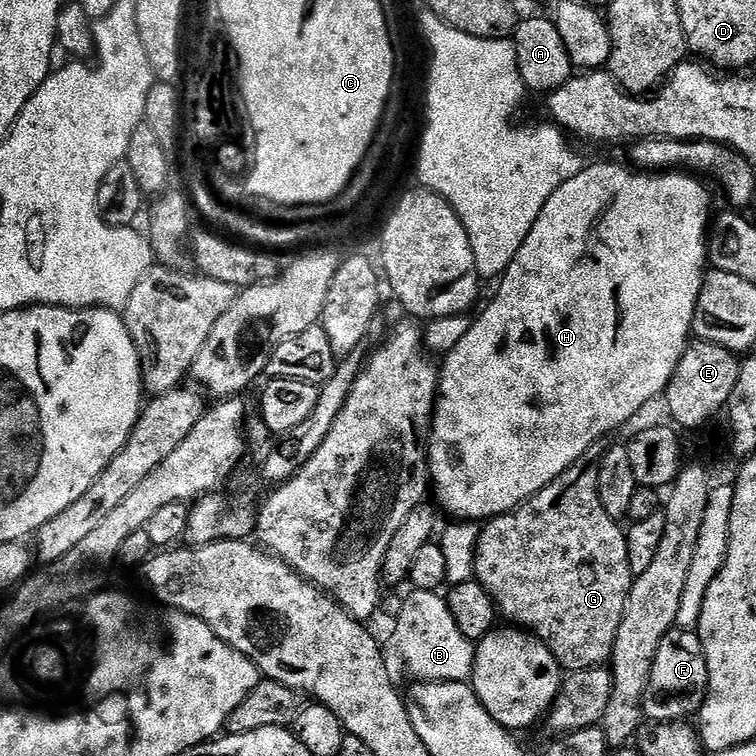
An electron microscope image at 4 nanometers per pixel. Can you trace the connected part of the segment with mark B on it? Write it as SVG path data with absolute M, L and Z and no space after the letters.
M413 591L412 597L404 604L400 617L396 620L396 633L392 636L392 644L396 647L396 656L404 663L404 668L416 682L439 682L441 684L458 684L472 679L474 662L476 661L476 644L458 630L454 616L450 614L447 599L440 592Z

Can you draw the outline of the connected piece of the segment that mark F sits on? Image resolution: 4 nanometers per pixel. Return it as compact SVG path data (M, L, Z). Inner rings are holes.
M679 626L671 628L666 638L662 638L662 646L658 646L658 654L650 670L642 705L645 717L661 724L687 721L699 713L707 693L708 667L699 631Z

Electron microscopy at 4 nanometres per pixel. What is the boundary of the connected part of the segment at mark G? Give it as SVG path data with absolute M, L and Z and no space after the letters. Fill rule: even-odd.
M604 442L590 446L590 450L586 450L586 454L582 454L582 458L578 458L578 462L571 464L562 475L554 478L554 482L547 484L541 492L531 496L525 504L520 504L513 512L493 516L483 525L482 531L479 533L479 547L476 550L475 560L475 579L479 580L480 585L490 594L490 598L497 606L499 615L503 619L505 616L506 619L513 620L516 623L513 625L517 629L523 630L543 642L550 650L550 654L554 654L554 658L560 663L561 669L568 674L587 668L599 668L611 661L614 642L618 638L618 626L622 622L622 614L626 610L626 602L634 579L630 570L628 537L625 529L617 521L612 520L610 514L606 514L606 510L602 506L602 498L598 494L600 459L606 455L608 450L609 445Z

